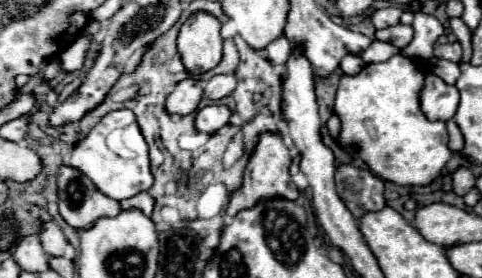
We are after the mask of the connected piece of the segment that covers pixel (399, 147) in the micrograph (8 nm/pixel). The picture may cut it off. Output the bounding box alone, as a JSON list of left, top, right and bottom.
[333,55,451,185]

